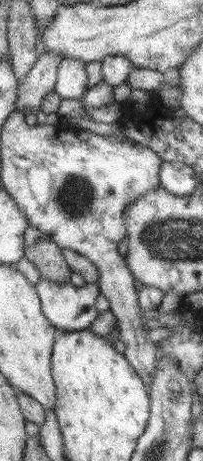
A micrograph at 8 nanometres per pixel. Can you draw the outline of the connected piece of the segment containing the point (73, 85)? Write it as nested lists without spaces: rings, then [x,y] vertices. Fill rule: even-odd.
[[[76,58],[62,59],[58,67],[58,82],[55,91],[67,99],[83,100],[89,89],[88,62]]]

